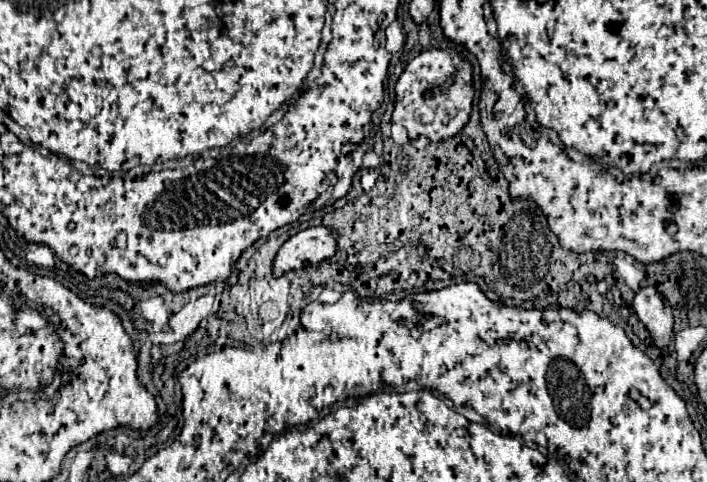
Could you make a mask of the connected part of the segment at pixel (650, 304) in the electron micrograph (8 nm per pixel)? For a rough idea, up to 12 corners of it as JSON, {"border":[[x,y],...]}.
{"border":[[653,286],[637,290],[633,310],[655,346],[667,348],[673,312]]}

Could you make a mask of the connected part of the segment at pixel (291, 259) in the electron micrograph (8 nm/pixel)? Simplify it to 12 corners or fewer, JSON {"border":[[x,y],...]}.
{"border":[[327,226],[291,236],[275,258],[275,276],[317,266],[337,250]]}

